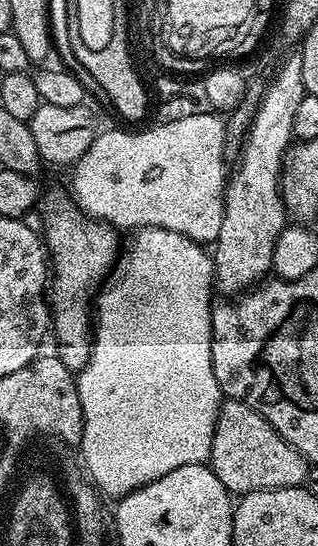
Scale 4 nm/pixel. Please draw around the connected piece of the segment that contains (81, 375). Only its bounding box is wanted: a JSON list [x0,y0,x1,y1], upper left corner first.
[75,225,222,499]

